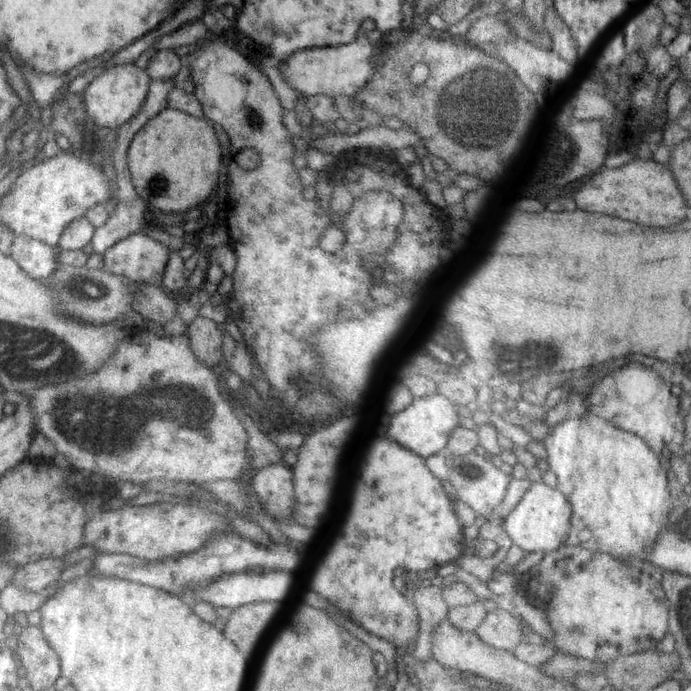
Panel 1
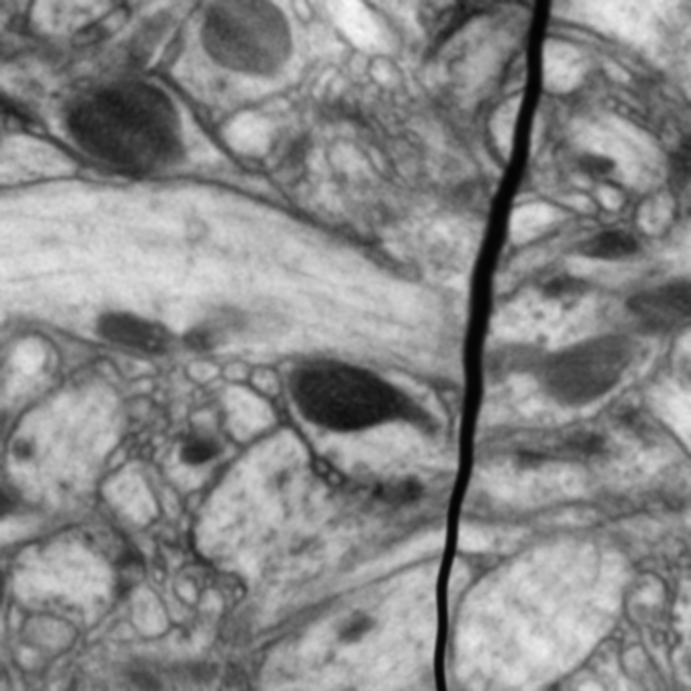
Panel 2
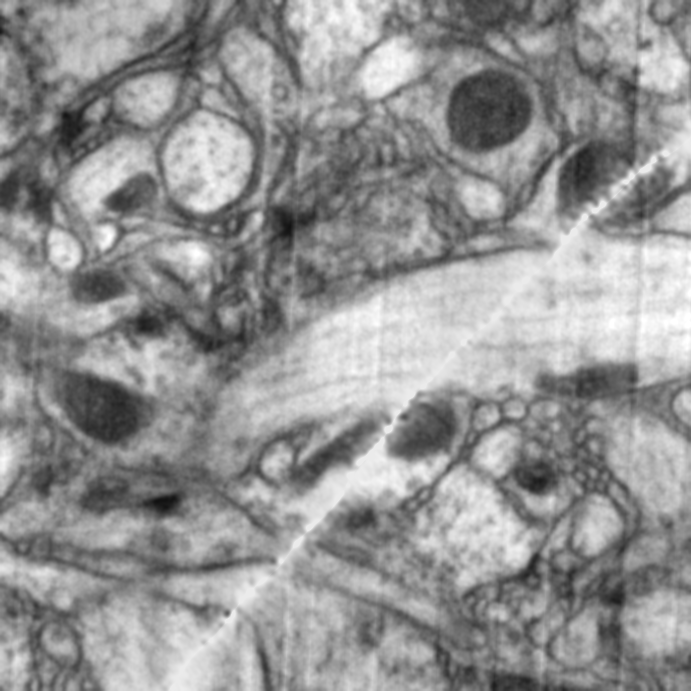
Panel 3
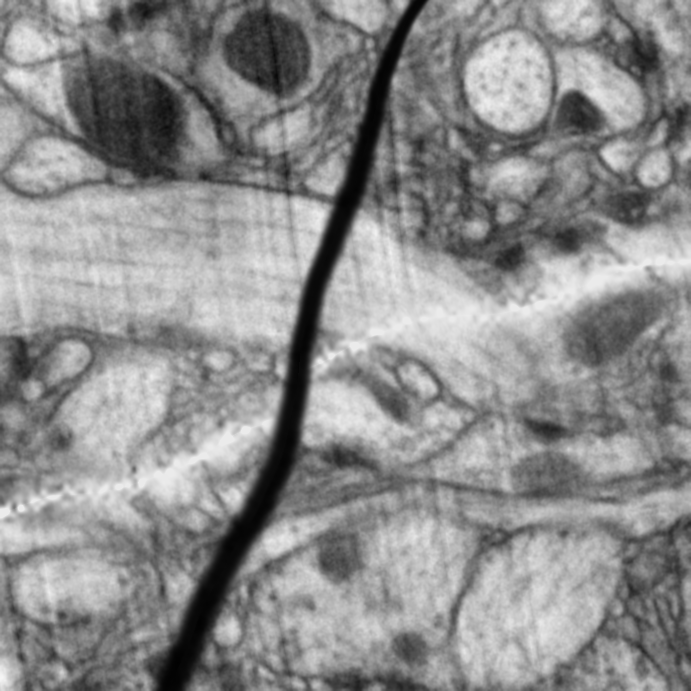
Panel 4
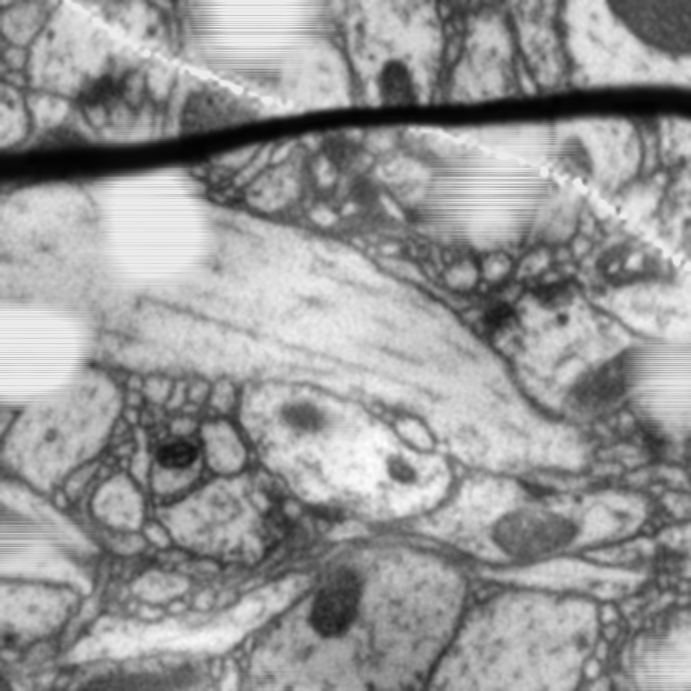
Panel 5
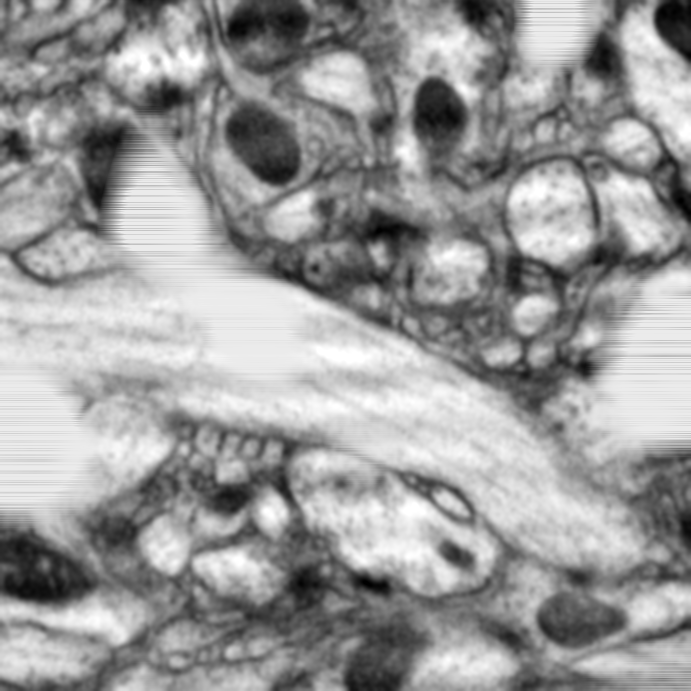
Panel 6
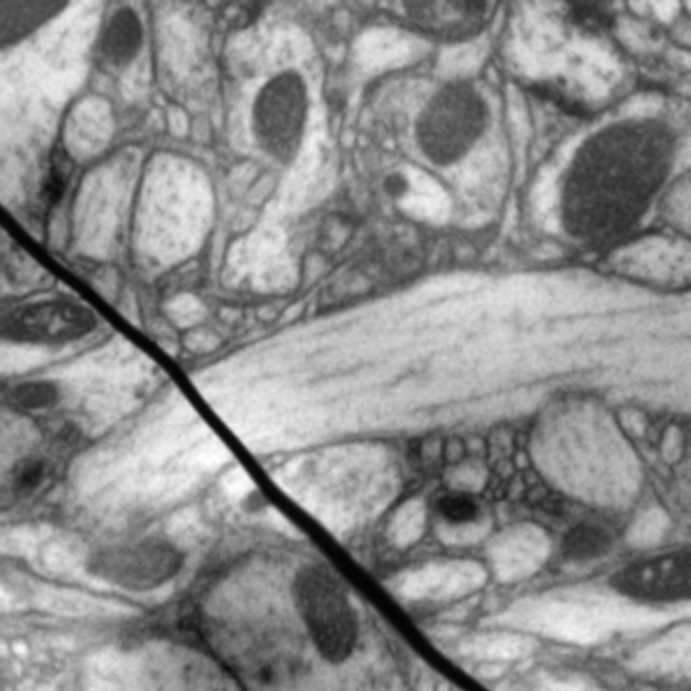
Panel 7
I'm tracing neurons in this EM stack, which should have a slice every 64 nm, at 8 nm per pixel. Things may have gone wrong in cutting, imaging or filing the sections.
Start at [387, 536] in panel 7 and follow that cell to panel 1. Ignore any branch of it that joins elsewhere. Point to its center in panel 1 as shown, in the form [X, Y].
[424, 430]

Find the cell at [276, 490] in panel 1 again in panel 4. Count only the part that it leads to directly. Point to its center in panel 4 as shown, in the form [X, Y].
[412, 376]

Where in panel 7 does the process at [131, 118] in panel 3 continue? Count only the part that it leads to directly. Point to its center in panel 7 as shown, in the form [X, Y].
[88, 131]

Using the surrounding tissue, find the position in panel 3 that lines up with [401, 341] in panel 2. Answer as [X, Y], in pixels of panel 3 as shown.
[348, 377]

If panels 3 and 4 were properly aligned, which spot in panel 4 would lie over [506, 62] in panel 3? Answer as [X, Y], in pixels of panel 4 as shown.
[247, 0]

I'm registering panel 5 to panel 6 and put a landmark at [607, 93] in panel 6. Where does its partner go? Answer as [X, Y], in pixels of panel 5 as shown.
[565, 79]

